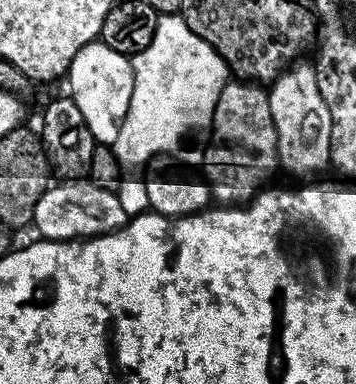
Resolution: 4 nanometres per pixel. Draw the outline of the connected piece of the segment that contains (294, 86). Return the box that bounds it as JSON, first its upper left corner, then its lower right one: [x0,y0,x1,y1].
[268,61,332,174]

